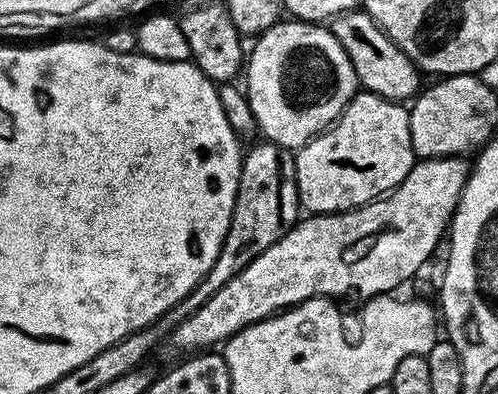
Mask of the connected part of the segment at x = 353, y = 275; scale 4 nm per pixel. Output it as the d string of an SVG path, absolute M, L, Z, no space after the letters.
M456 156L454 158L425 158L416 161L415 165L411 167L411 171L405 176L405 180L401 180L399 186L384 194L382 198L377 198L373 202L366 202L364 206L359 206L356 210L344 210L337 214L312 214L296 222L293 229L285 232L285 236L281 236L281 240L277 240L277 244L273 244L273 248L265 248L265 252L261 252L261 256L257 256L257 260L253 260L253 264L249 264L241 272L237 272L237 276L233 276L233 280L229 280L229 284L225 284L225 288L221 288L221 292L217 292L209 300L205 300L205 304L201 304L201 308L197 308L197 312L190 314L176 330L171 331L169 343L171 342L172 348L175 350L191 350L187 352L210 351L212 348L225 343L228 338L234 336L239 330L245 329L247 325L253 325L253 323L259 322L263 318L268 318L280 311L288 310L311 298L326 296L332 300L339 300L342 294L356 294L359 300L366 300L379 294L391 294L397 291L395 289L402 282L409 281L430 260L431 253L438 246L439 240L442 236L444 239L444 236L448 233L451 218L455 214L459 197L467 183L469 173L469 162L467 161L468 159L463 156Z

